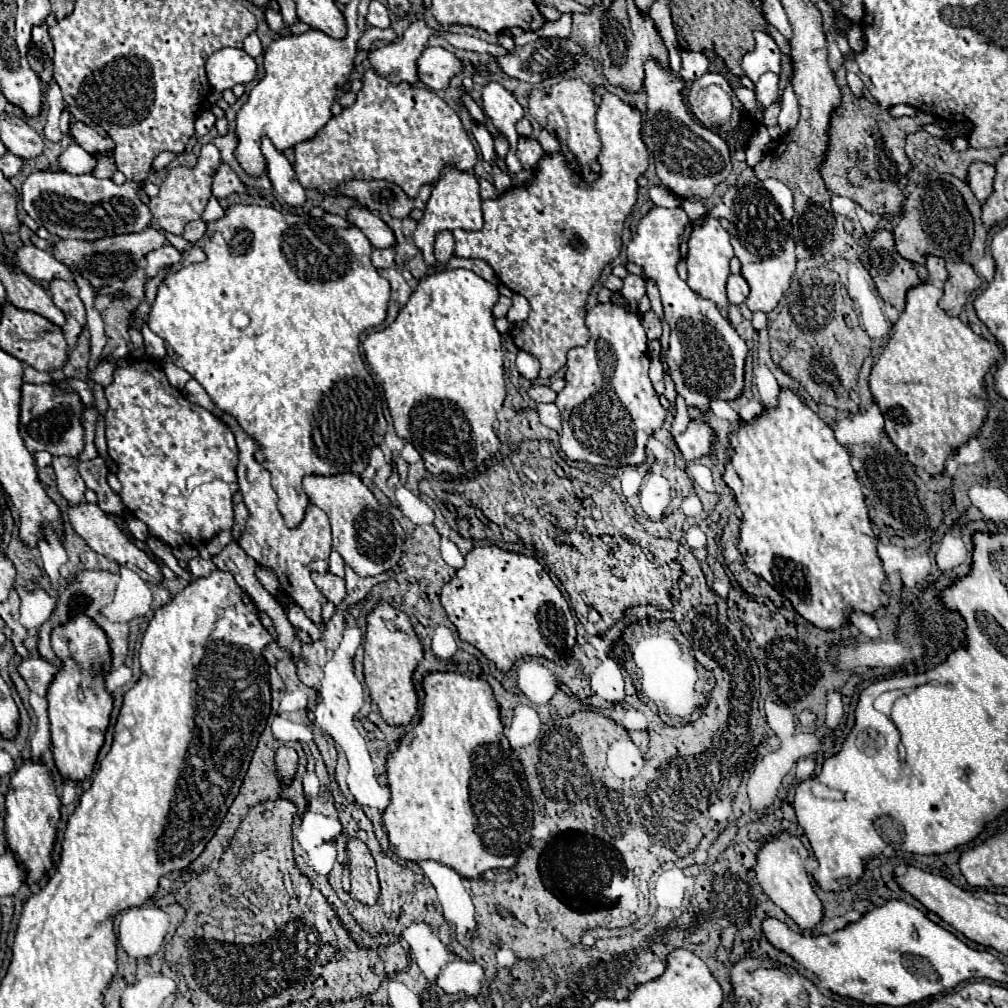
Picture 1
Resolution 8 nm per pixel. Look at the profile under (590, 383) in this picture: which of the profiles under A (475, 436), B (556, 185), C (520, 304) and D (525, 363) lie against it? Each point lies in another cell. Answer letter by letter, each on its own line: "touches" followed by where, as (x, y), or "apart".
A: apart
B: touches (580, 345)
C: apart
D: apart

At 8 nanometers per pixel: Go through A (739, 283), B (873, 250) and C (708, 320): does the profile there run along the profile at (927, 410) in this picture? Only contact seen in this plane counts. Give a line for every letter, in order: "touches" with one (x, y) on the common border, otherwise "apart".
A: apart
B: touches (907, 292)
C: apart

